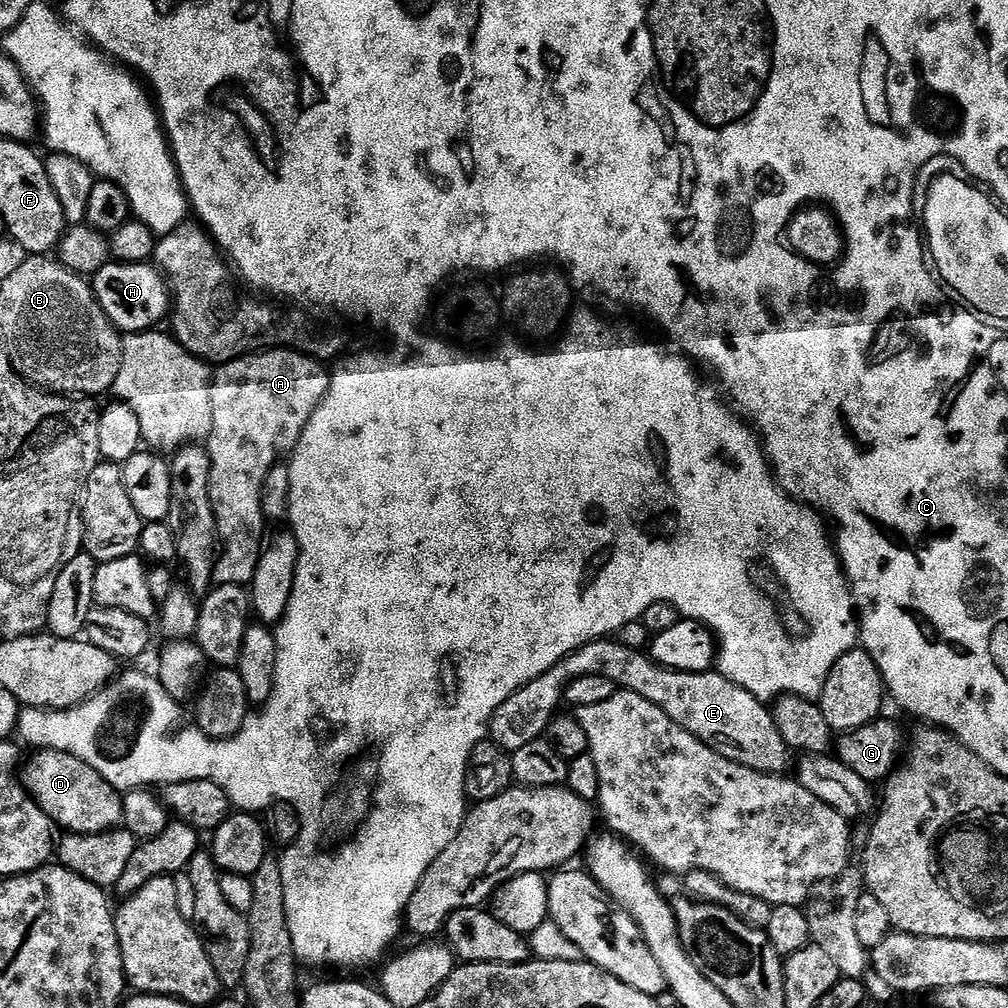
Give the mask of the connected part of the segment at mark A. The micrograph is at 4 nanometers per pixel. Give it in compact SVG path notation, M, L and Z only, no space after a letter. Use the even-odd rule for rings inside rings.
M274 348L231 360L219 365L211 373L210 402L214 422L206 441L208 457L212 463L210 482L213 489L218 490L219 519L228 520L228 529L225 532L223 529L222 532L222 547L218 552L216 569L212 571L216 584L251 585L260 553L266 544L266 521L262 510L264 479L281 459L280 452L288 454L296 447L302 438L302 430L306 430L306 422L310 422L322 398L326 398L332 378L329 369L324 368L327 367L313 356L304 356L301 352L293 352L291 348Z

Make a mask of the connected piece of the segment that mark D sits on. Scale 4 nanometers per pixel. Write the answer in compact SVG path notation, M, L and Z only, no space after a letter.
M41 749L33 756L22 772L25 788L59 829L68 834L98 834L112 831L123 821L123 797L98 770L64 751Z

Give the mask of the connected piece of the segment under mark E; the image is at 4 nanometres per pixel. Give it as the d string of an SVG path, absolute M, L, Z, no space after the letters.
M615 638L591 640L586 646L559 660L554 667L546 670L546 674L534 678L534 682L526 682L522 690L510 694L510 698L498 706L492 719L492 743L511 754L541 739L547 733L552 717L561 711L566 686L570 686L574 678L582 678L586 674L599 674L601 678L610 678L617 689L642 694L646 702L654 702L654 706L678 722L682 730L694 734L694 738L710 746L710 750L722 754L722 758L730 758L730 762L750 766L750 770L771 776L789 771L790 750L786 742L782 742L782 734L778 734L778 726L774 726L774 718L765 701L742 690L742 686L730 682L719 671L674 672L656 663L651 655L622 646Z

